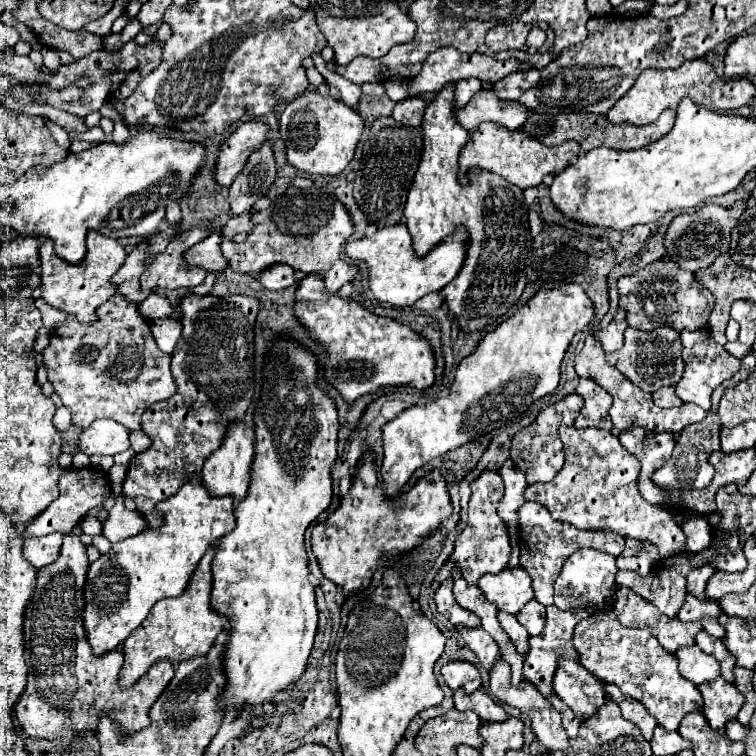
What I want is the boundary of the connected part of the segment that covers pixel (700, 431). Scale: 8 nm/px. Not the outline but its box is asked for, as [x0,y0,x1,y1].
[652,354,755,492]

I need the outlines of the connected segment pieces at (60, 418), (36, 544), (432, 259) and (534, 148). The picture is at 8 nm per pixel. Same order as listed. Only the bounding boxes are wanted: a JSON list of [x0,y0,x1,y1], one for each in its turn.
[[54,406,72,432],[24,532,62,568],[344,224,468,306],[458,122,580,190]]

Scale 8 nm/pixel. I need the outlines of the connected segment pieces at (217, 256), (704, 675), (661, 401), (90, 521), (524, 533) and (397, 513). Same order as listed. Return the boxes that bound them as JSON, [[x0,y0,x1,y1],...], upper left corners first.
[[184,232,228,272],[674,646,720,684],[652,386,682,408],[80,516,102,536],[520,502,624,606],[312,454,452,594]]

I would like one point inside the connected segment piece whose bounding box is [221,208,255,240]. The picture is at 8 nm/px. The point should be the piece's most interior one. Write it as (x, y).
(241, 223)

